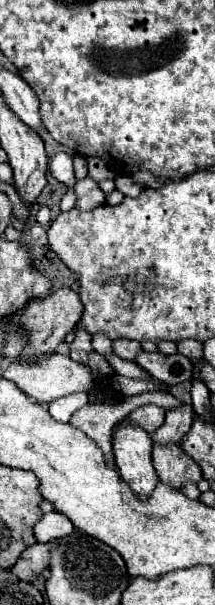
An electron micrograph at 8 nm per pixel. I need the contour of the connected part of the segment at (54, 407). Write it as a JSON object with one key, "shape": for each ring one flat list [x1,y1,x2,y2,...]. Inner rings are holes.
{"shape":[[71,393,71,395,65,395,65,397,59,397,59,399,51,401,49,403,49,413,51,413,53,419,57,419,61,423,67,423,70,421,71,415,87,403,89,403,87,393]]}

